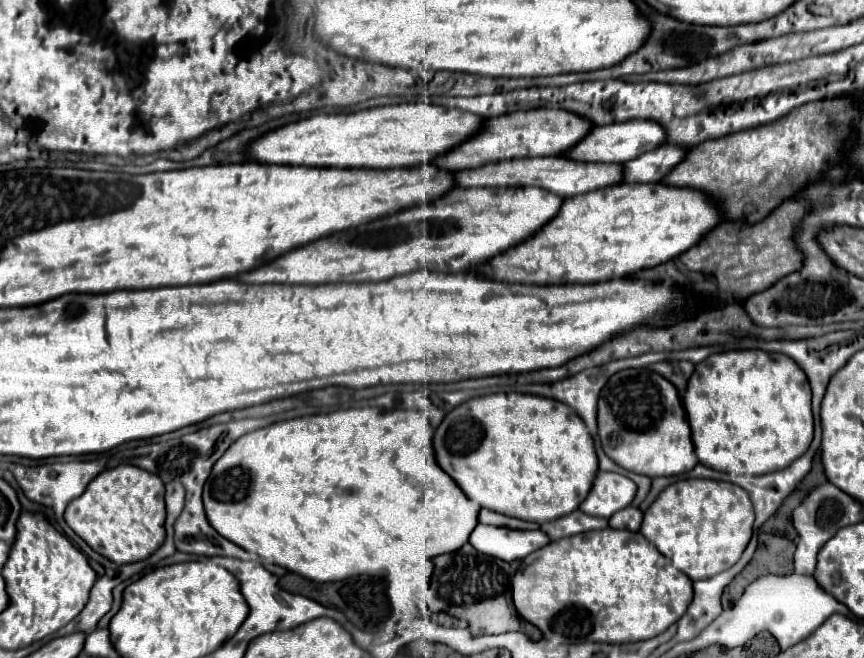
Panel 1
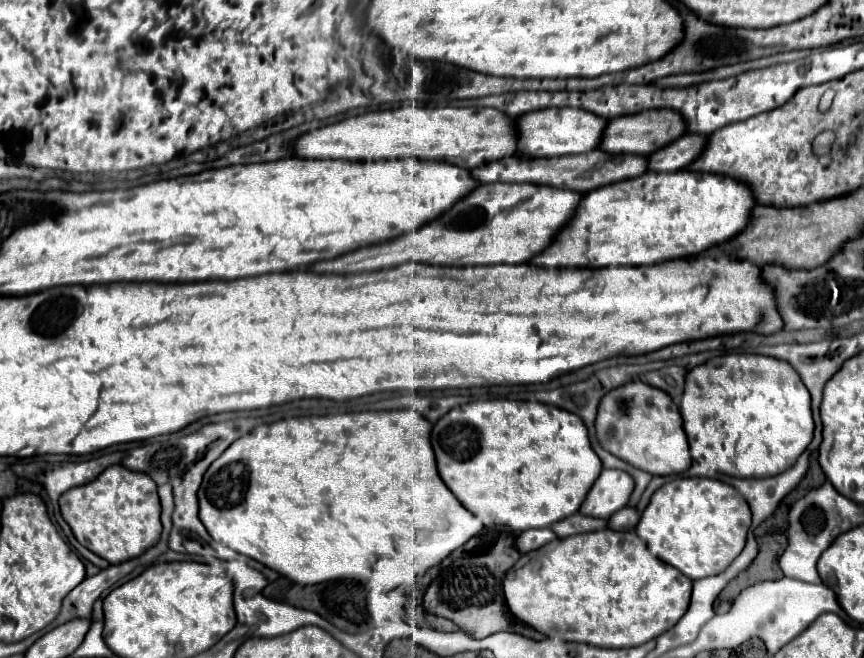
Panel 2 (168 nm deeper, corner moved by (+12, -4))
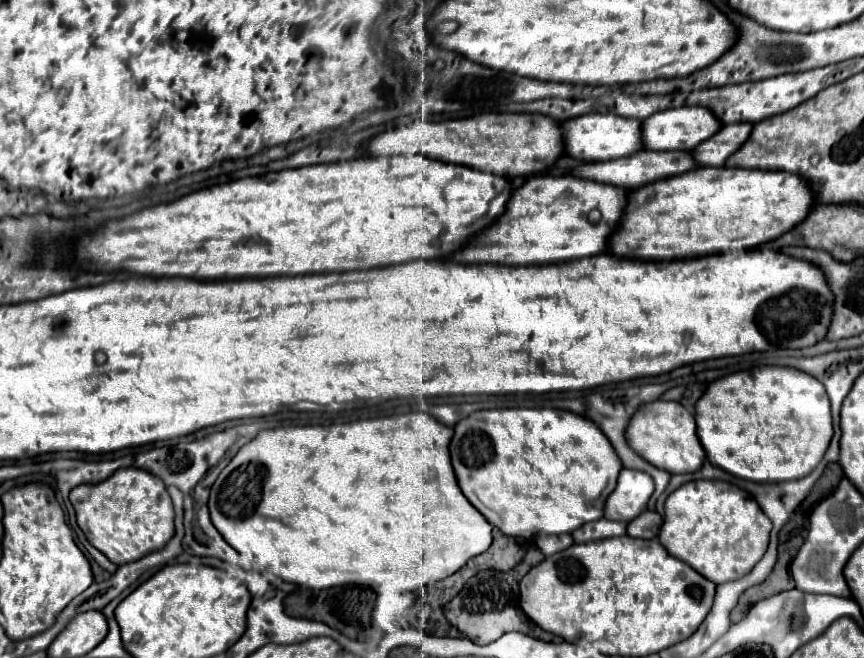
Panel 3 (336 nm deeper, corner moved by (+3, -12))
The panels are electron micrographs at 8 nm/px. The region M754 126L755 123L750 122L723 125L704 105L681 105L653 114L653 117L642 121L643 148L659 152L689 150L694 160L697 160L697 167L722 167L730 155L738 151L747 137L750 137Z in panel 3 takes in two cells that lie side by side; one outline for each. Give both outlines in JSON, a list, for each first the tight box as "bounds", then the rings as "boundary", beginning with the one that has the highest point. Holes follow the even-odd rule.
[{"bounds":[642,105,723,152],"boundary":[[[681,105],[675,109],[661,111],[642,121],[643,148],[654,151],[689,150],[692,152],[705,140],[709,140],[723,128],[722,122],[715,118],[704,105]]]},{"bounds":[692,122,755,167],"boundary":[[[737,122],[733,125],[723,125],[723,128],[709,140],[705,140],[692,151],[697,167],[722,167],[734,151],[742,147],[750,137],[755,123]]]}]

